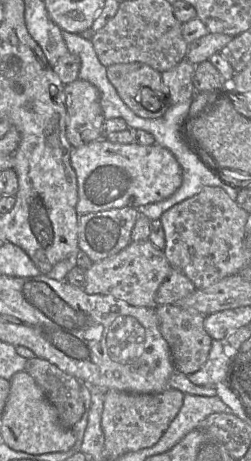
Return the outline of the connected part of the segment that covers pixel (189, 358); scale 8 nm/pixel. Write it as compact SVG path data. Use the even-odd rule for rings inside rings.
M177 304L156 305L154 310L158 318L160 333L169 345L176 370L186 376L197 372L207 361L213 341L204 329L205 316L184 309Z

